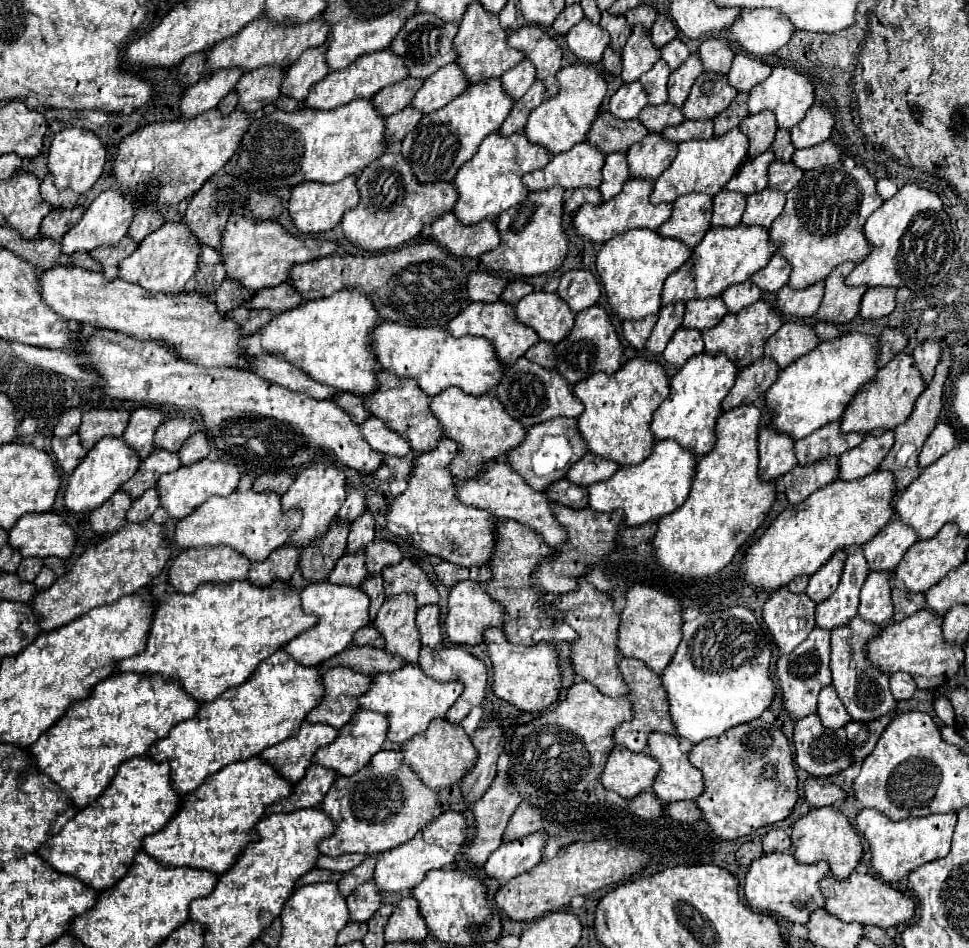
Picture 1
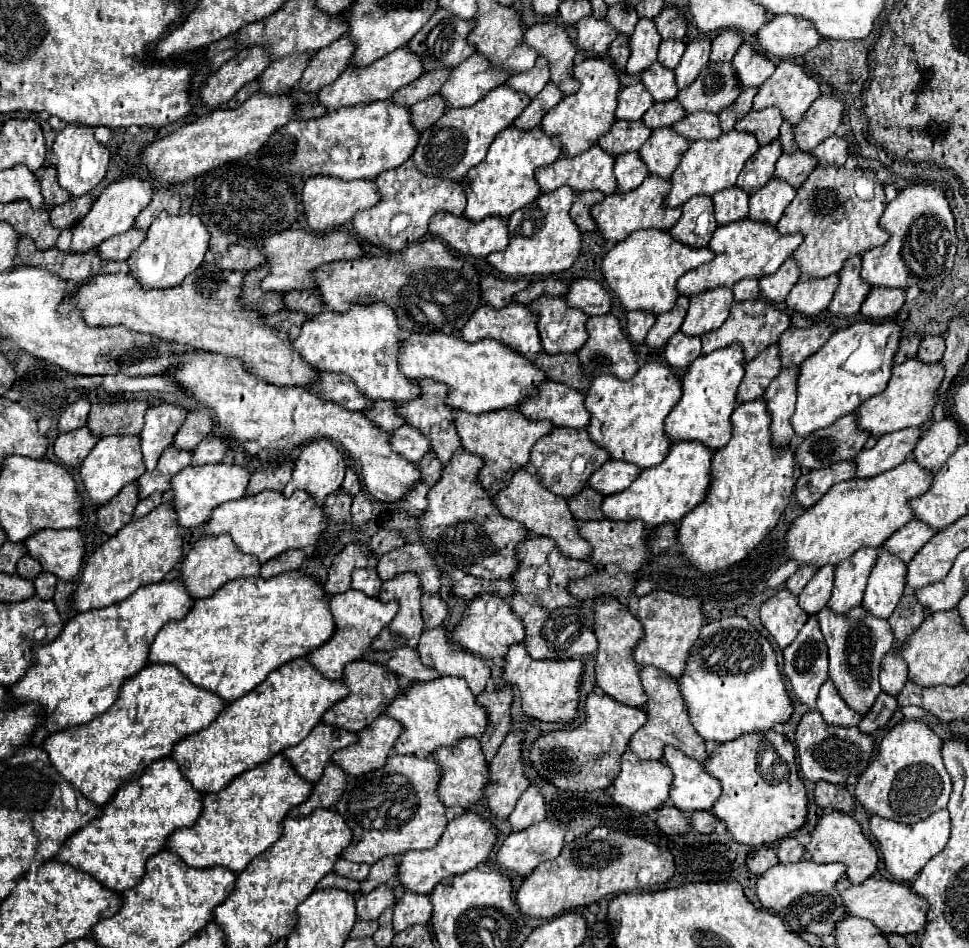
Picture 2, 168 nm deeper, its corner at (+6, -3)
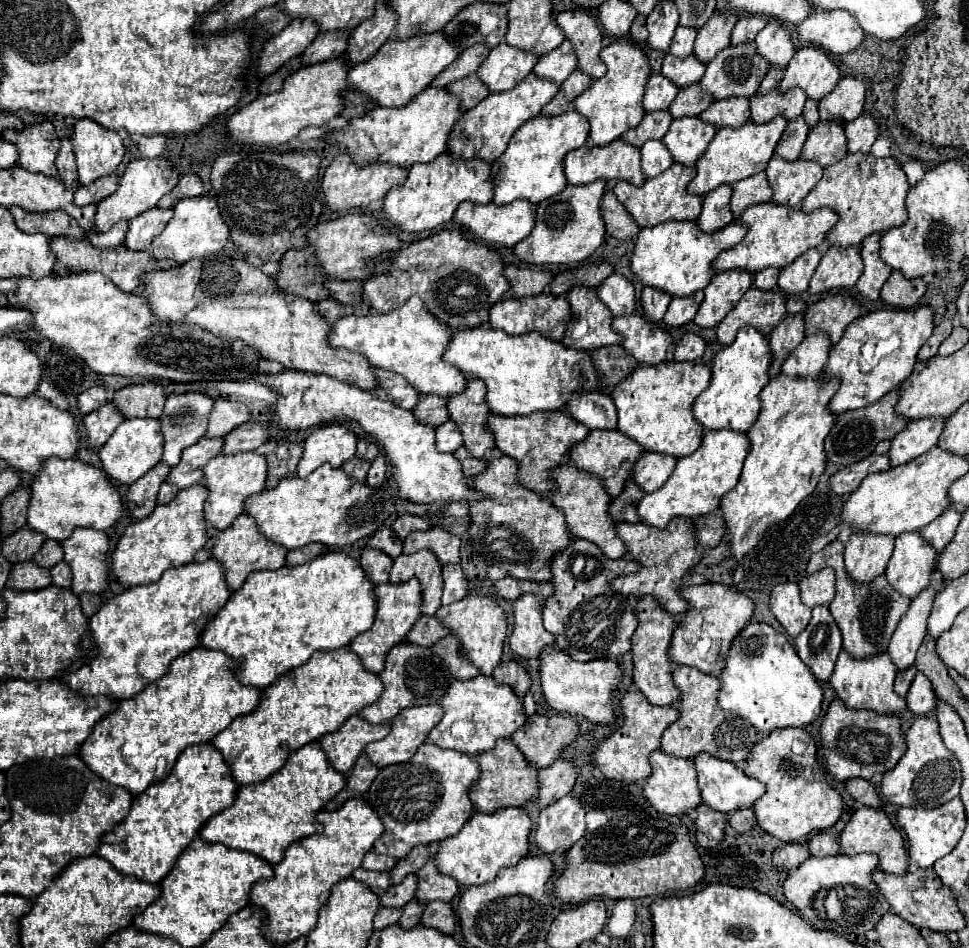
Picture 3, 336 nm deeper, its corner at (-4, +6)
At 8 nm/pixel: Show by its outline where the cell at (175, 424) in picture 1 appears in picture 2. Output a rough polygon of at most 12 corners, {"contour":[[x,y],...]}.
{"contour":[[189,412],[173,446],[193,450],[201,438],[211,434],[211,414]]}

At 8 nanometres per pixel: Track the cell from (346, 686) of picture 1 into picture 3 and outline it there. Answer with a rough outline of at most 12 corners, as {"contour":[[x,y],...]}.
{"contour":[[429,647],[389,651],[381,699],[359,713],[387,723],[437,703],[453,675]]}

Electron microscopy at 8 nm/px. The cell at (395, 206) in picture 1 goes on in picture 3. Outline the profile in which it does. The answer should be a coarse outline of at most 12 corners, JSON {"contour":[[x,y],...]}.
{"contour":[[445,153],[409,169],[383,211],[401,231],[489,203],[491,163]]}

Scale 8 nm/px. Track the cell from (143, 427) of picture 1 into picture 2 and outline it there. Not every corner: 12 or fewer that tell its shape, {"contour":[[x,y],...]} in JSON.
{"contour":[[161,404],[145,412],[139,438],[147,470],[171,444],[187,412]]}

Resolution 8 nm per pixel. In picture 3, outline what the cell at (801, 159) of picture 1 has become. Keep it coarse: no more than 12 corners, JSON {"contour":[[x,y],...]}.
{"contour":[[863,113],[845,123],[849,153],[869,153],[879,123]]}

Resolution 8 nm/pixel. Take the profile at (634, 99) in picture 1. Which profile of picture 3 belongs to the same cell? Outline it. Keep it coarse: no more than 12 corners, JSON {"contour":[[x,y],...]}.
{"contour":[[651,75],[643,97],[645,111],[669,109],[679,87]]}

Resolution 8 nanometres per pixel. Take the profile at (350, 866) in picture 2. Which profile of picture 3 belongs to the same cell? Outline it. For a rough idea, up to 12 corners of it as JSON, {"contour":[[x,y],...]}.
{"contour":[[365,855],[363,869],[389,871],[397,865],[395,857]]}

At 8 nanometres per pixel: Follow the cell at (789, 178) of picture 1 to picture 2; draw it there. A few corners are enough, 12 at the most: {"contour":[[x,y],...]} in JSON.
{"contour":[[809,152],[781,154],[775,178],[799,188],[817,162]]}

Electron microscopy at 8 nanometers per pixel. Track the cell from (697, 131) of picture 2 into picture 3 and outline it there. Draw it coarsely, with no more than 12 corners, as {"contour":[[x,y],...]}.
{"contour":[[745,97],[715,101],[699,117],[721,127],[751,119]]}

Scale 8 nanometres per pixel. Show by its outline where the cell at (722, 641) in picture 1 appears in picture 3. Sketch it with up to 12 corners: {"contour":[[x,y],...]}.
{"contour":[[749,623],[719,705],[759,733],[811,725],[823,689],[787,637]]}

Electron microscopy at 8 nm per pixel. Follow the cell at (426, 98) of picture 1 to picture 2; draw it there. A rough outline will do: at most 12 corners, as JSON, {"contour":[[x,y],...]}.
{"contour":[[473,54],[451,70],[439,96],[471,106],[509,74]]}

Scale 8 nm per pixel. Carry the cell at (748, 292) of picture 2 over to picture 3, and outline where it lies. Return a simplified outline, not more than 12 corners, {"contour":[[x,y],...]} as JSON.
{"contour":[[763,269],[753,275],[753,283],[771,291],[777,287],[779,269]]}

